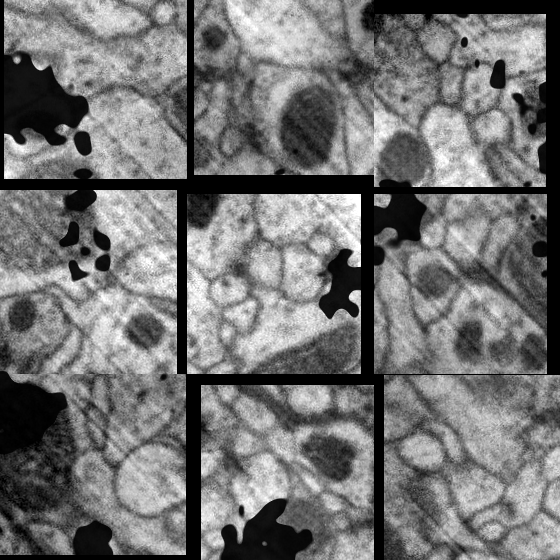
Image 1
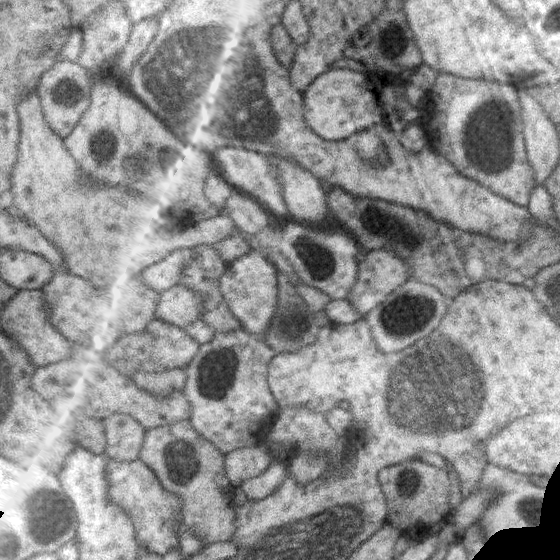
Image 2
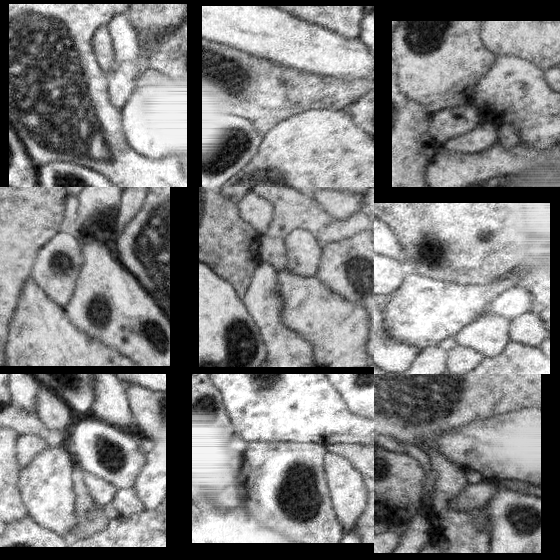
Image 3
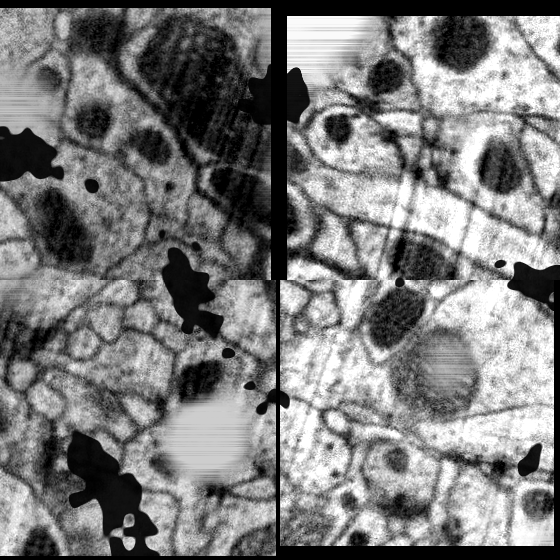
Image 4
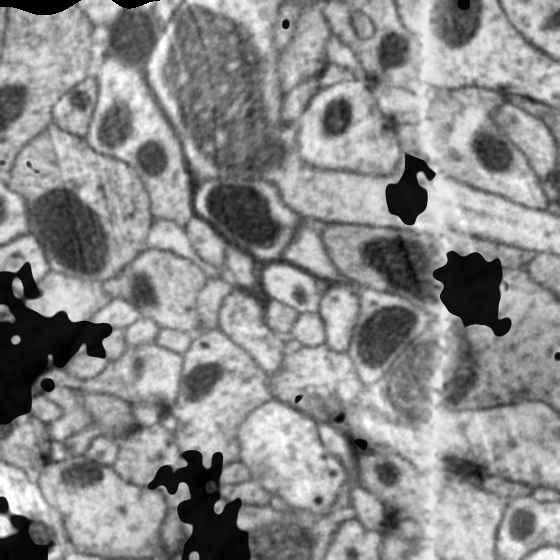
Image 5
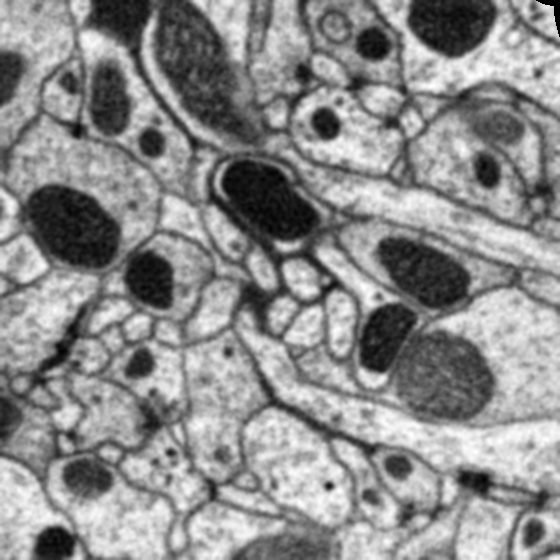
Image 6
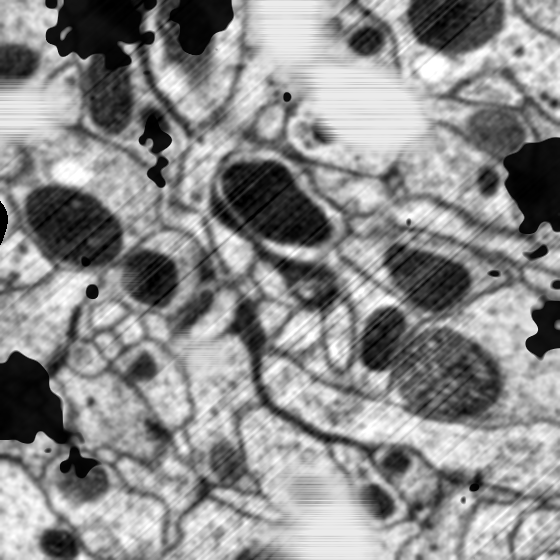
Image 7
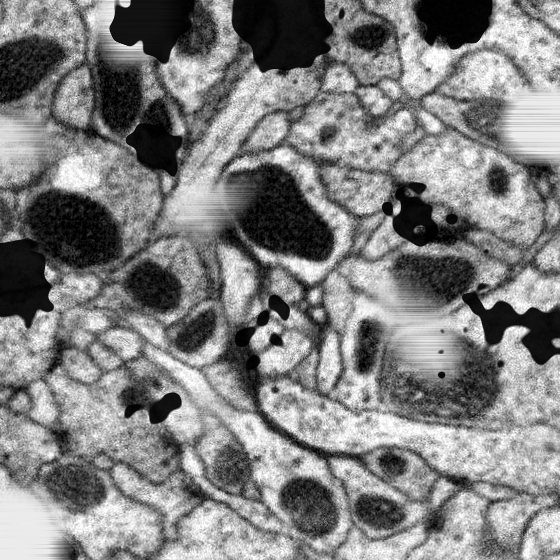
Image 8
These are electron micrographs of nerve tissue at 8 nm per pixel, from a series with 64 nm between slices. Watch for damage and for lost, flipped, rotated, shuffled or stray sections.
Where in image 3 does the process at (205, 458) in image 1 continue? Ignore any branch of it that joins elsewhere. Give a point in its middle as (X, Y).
(520, 300)

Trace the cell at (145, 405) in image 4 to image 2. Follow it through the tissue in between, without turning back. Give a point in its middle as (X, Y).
(163, 382)

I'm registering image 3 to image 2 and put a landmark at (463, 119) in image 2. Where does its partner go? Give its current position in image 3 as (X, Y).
(275, 476)

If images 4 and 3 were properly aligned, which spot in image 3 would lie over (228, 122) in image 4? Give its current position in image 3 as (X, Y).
(63, 116)

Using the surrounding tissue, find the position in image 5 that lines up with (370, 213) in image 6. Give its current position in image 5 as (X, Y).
(363, 220)

